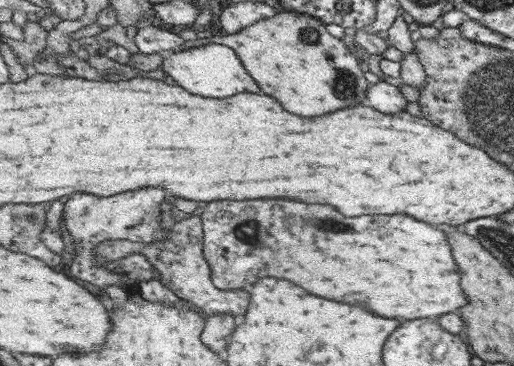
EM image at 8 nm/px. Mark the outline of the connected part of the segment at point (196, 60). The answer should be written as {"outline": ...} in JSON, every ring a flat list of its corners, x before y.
{"outline":[[209,43,174,52,164,59,161,69,167,75,167,80,178,83,190,93,202,97,224,99,224,97,232,97,236,93,261,91,261,87,246,69,239,54,227,45]]}

